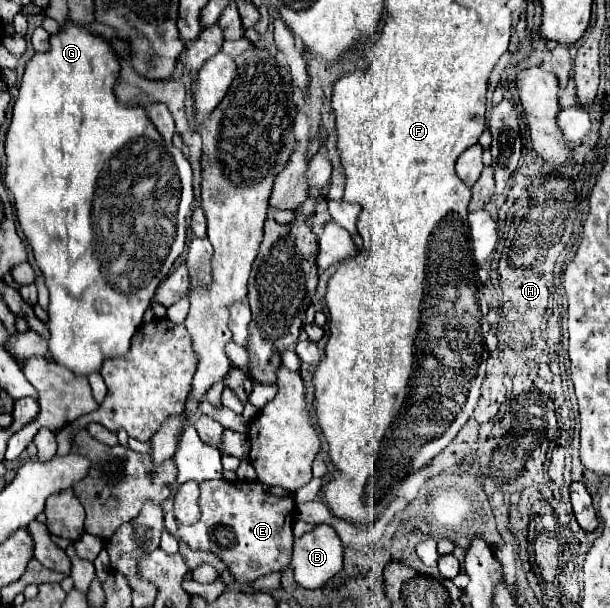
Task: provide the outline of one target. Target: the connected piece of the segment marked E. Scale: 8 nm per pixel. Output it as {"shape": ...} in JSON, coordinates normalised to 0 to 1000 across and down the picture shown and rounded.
{"shape":[[[338,789],[328,796],[328,839],[328,855],[311,865],[295,862],[289,882],[318,905],[344,905],[361,914],[390,957],[430,951],[475,928],[482,891],[479,809],[430,793]]]}

